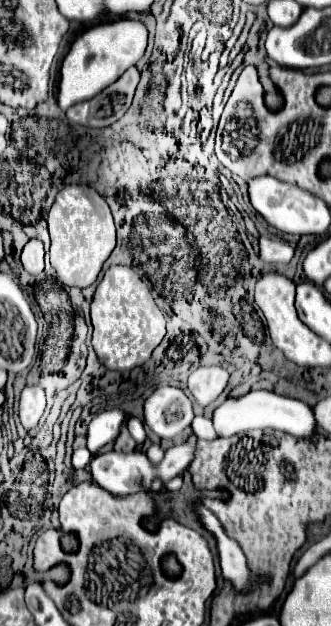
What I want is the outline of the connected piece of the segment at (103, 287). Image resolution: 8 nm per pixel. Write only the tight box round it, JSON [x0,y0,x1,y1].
[90,265,166,371]

